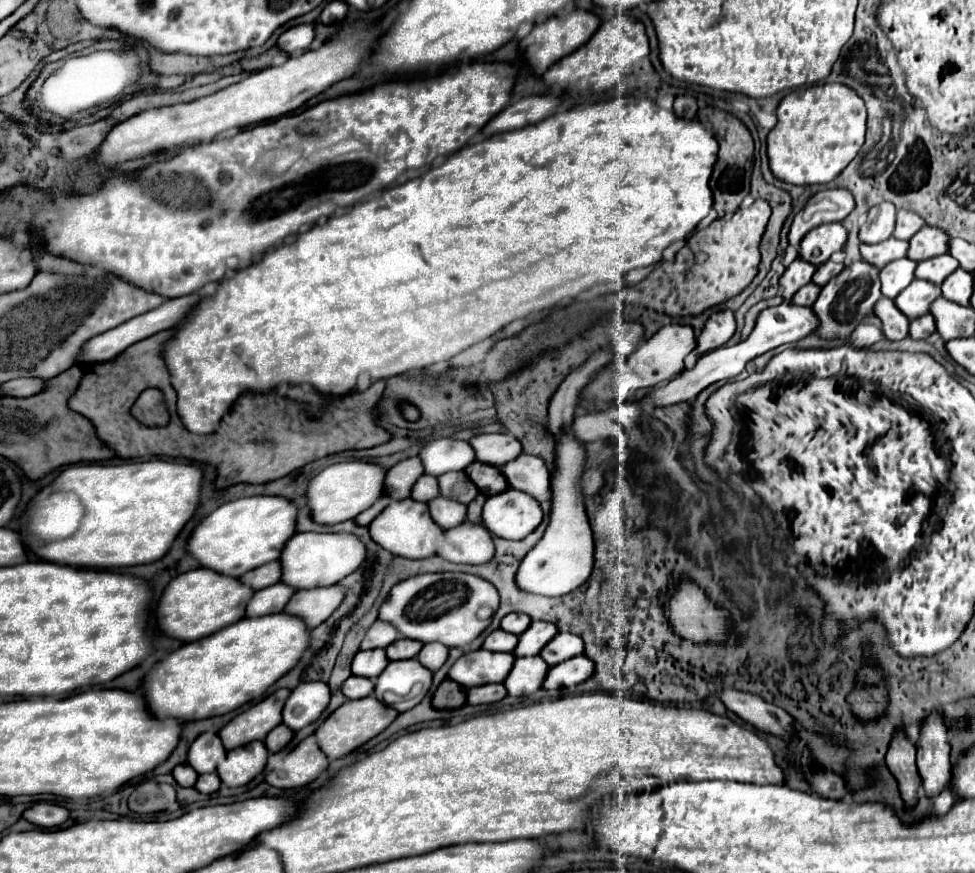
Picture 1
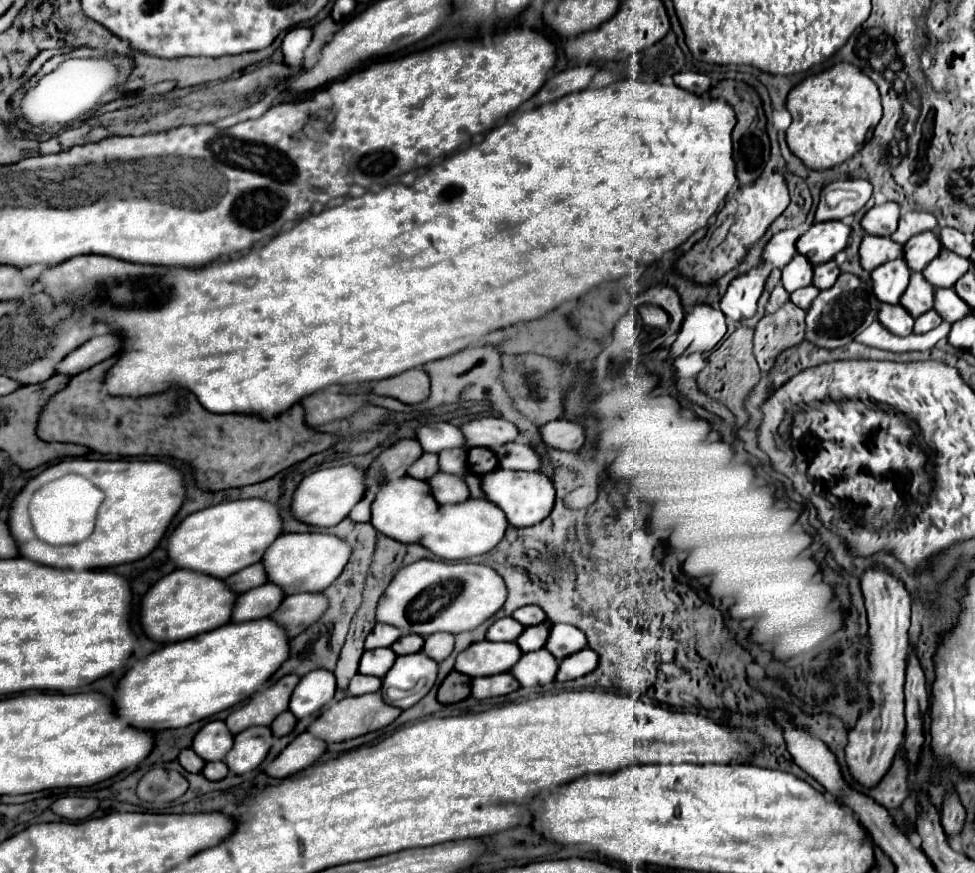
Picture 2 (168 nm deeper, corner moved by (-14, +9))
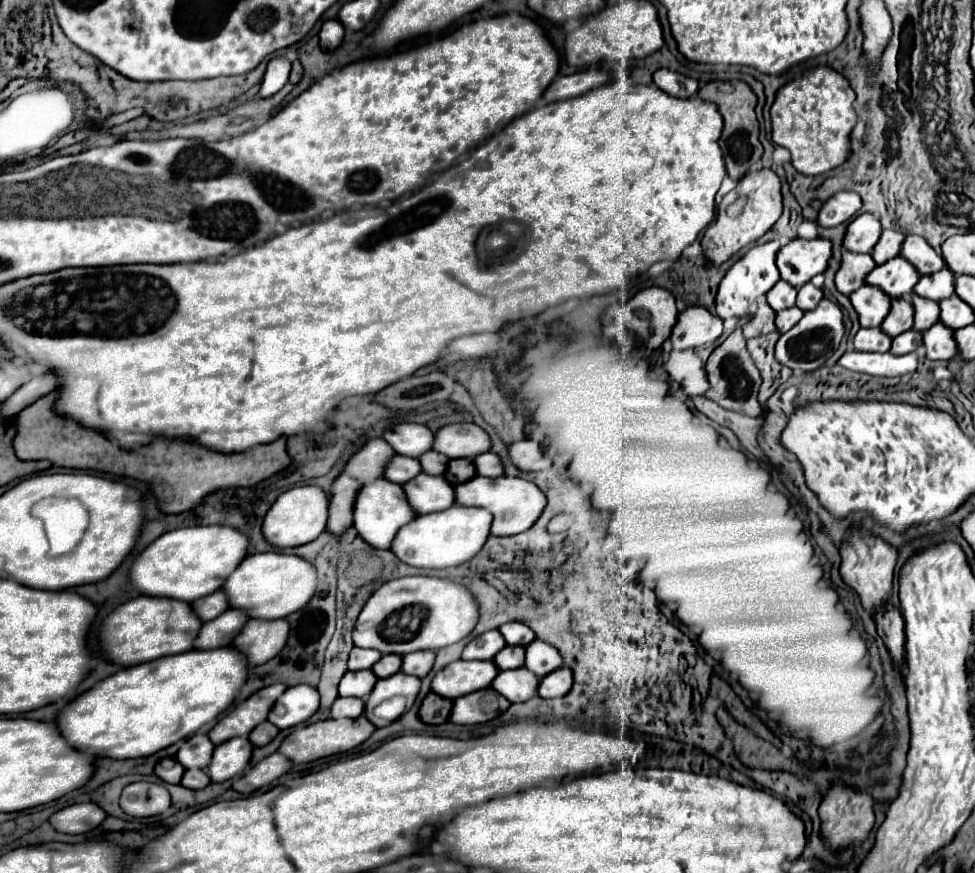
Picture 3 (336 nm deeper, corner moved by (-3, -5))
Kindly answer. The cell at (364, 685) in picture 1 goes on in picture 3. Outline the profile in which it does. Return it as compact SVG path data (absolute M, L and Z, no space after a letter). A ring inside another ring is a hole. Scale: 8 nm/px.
M336 698L332 704L332 718L358 718L364 712L362 698Z

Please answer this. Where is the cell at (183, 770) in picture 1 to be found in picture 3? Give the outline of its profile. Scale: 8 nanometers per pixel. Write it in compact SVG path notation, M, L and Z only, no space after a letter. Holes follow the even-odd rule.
M162 758L156 764L156 776L168 784L180 784L182 774L184 774L184 766L180 766L176 758Z

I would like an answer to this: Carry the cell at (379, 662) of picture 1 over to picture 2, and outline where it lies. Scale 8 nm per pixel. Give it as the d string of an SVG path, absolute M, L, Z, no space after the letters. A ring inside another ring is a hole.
M377 648L377 650L367 650L361 656L359 662L359 674L371 674L371 676L379 676L383 678L385 672L391 668L391 664L395 662L395 652L391 648Z

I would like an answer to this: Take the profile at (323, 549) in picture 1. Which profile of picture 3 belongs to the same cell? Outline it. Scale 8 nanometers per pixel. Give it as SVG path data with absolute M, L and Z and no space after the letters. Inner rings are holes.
M264 552L244 558L244 562L232 572L232 578L224 582L222 590L228 590L228 598L232 598L232 608L246 610L250 618L276 620L304 608L316 594L316 582L318 572L308 560L292 554Z

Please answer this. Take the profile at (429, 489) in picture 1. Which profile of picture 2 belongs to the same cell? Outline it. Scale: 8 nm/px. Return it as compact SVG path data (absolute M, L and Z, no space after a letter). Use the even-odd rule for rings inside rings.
M423 452L423 456L419 456L419 460L415 460L415 464L411 464L411 468L407 468L407 474L417 480L429 480L435 472L439 472L437 456L429 454L429 452Z

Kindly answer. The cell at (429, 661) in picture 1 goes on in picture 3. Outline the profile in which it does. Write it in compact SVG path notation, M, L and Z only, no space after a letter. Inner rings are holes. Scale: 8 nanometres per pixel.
M432 650L406 654L406 656L402 656L402 672L424 678L432 670L434 660L436 660L436 654Z

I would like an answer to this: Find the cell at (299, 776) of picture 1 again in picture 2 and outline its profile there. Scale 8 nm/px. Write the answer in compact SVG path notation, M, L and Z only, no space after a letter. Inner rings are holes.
M309 732L299 734L281 754L267 764L265 772L271 778L287 778L297 774L303 768L309 768L325 752L325 742L315 740Z

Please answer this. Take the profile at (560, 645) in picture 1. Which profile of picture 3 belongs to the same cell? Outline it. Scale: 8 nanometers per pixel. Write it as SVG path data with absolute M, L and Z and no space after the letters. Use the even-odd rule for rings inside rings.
M534 640L526 648L526 664L524 666L528 670L532 670L538 678L544 678L546 674L550 674L562 666L562 656L552 644Z

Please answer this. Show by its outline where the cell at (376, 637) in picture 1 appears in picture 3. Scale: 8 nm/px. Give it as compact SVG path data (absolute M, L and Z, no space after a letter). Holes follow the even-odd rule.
M356 646L350 652L348 670L366 670L366 668L372 668L380 658L382 658L382 652L378 652L378 650L364 650L364 648Z

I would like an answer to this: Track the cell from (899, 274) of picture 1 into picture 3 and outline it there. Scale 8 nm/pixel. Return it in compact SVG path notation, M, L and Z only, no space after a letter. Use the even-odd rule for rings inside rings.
M862 286L854 294L850 294L852 306L860 316L862 328L874 328L884 322L890 312L890 296L878 286Z

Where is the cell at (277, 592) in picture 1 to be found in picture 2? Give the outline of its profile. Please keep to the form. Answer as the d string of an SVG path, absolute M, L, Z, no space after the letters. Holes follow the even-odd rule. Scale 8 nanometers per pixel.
M263 584L261 588L253 588L243 596L237 596L231 622L249 622L267 618L283 600L283 592L275 584Z

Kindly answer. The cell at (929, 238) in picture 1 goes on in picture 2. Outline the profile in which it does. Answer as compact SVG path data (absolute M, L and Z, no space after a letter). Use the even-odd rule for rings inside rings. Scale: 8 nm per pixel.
M921 232L903 246L903 260L907 260L907 266L913 272L921 272L939 252L941 252L941 244L937 234Z

